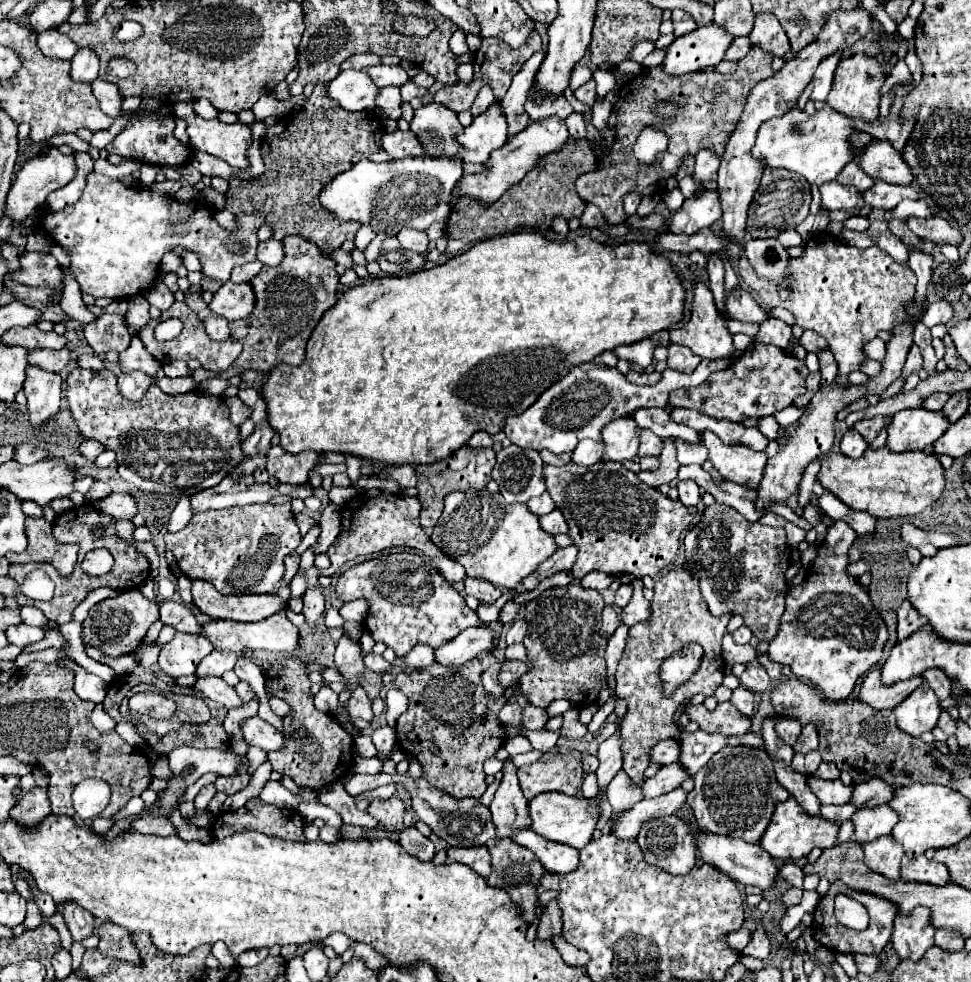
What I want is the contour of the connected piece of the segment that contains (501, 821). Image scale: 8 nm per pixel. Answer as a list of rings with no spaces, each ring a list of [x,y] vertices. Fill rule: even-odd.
[[[508,758],[502,766],[502,782],[496,790],[496,796],[490,804],[490,812],[492,812],[492,820],[498,828],[498,836],[508,836],[514,828],[528,828],[530,826],[530,818],[528,818],[528,800],[524,800],[524,794],[520,792],[520,784],[518,784],[518,776],[516,776],[518,768],[514,766],[514,762]]]

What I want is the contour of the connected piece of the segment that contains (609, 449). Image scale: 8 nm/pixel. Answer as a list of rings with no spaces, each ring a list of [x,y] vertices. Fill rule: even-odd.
[[[620,418],[612,420],[602,430],[604,442],[604,460],[620,462],[626,458],[634,458],[638,454],[638,436],[636,436],[636,422],[634,418]]]

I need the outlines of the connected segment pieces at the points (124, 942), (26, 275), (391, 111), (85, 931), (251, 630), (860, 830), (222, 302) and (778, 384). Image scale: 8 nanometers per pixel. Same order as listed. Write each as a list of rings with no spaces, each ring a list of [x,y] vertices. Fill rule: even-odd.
[[[102,922],[102,926],[98,928],[98,936],[100,936],[98,950],[104,952],[104,956],[140,964],[138,950],[130,940],[128,930],[124,930],[124,928],[120,928],[120,926],[112,924],[112,922]]]
[[[24,252],[20,256],[20,272],[12,272],[10,276],[24,286],[62,288],[62,268],[54,256]]]
[[[380,88],[380,96],[376,96],[376,104],[386,110],[388,118],[398,120],[400,118],[400,104],[402,98],[398,88]]]
[[[64,904],[62,916],[64,916],[64,922],[66,922],[66,926],[68,926],[68,930],[76,942],[80,942],[82,938],[92,934],[94,918],[88,910],[80,908],[78,904]]]
[[[284,606],[280,612],[268,616],[260,622],[252,622],[252,624],[234,622],[234,620],[212,620],[212,622],[204,624],[204,634],[214,644],[216,650],[238,652],[244,648],[252,648],[252,650],[268,650],[268,652],[282,652],[282,654],[294,656],[296,650],[300,650],[300,634],[298,634],[298,628],[284,616],[286,610],[288,610],[288,606]]]
[[[882,804],[876,808],[860,808],[852,816],[854,840],[858,844],[878,840],[880,836],[890,834],[896,822],[898,822],[896,812],[888,804]]]
[[[226,282],[218,288],[218,292],[214,294],[208,308],[212,310],[212,314],[216,314],[228,322],[240,320],[240,318],[248,316],[254,308],[252,286],[246,282],[242,282],[242,284]]]
[[[748,344],[744,354],[732,362],[726,370],[712,372],[706,382],[702,382],[696,388],[680,388],[670,392],[668,406],[676,408],[692,408],[706,412],[712,418],[718,420],[732,420],[742,422],[746,418],[762,418],[772,416],[780,408],[788,408],[792,400],[806,392],[806,376],[808,368],[802,360],[792,356],[790,352],[768,346],[768,344]]]

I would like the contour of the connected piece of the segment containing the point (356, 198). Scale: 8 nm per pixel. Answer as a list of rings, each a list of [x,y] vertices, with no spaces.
[[[418,156],[418,158],[402,158],[394,162],[382,162],[382,164],[362,158],[350,170],[338,174],[328,184],[324,184],[318,198],[322,208],[326,208],[338,220],[360,222],[362,226],[368,224],[376,234],[384,232],[386,236],[396,236],[402,228],[414,228],[418,232],[426,232],[432,224],[448,220],[452,210],[452,190],[458,184],[460,176],[462,176],[462,164],[458,160],[448,160],[446,156],[440,156],[440,158]]]

